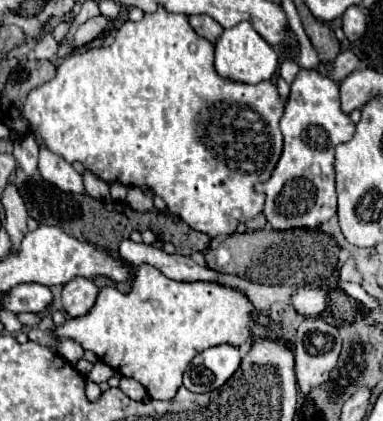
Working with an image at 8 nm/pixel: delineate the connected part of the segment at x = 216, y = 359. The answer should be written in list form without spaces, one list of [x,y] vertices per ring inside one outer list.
[[[216,345],[192,359],[184,371],[184,387],[194,393],[208,393],[222,387],[240,367],[242,355],[234,345]]]

